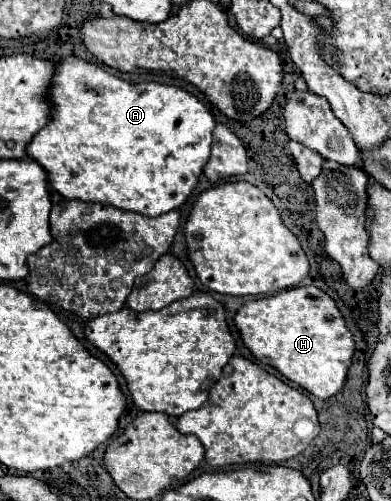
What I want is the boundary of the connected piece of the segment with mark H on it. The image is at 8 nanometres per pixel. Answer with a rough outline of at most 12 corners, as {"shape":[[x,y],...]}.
{"shape":[[317,287],[235,315],[265,365],[319,399],[347,381],[355,339]]}

